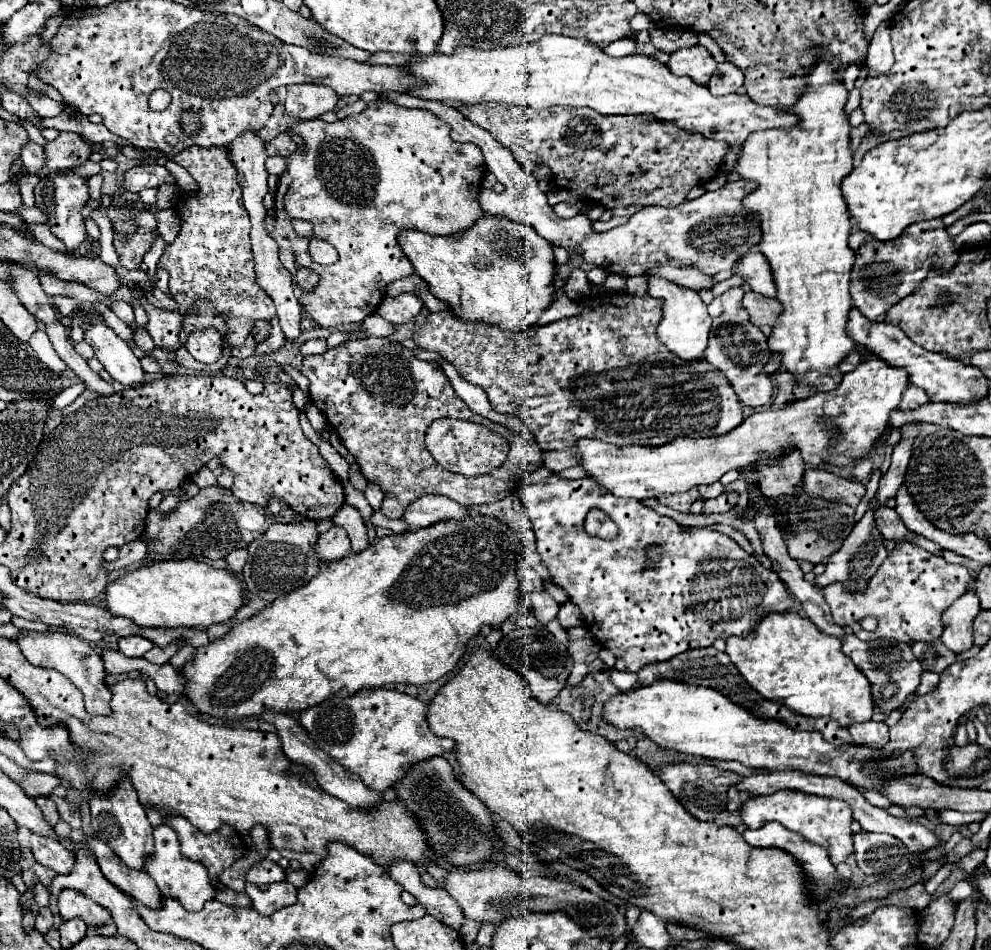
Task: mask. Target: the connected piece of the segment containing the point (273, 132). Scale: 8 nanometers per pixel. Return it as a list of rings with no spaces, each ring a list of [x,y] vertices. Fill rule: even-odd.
[[[279,87],[277,89],[279,103],[275,105],[275,110],[273,110],[273,114],[271,114],[271,118],[267,120],[267,124],[257,132],[257,136],[261,138],[261,140],[265,140],[265,142],[269,142],[269,140],[273,140],[277,134],[281,134],[281,132],[287,132],[289,130],[289,122],[287,122],[287,116],[284,113],[284,101],[286,96],[286,88]]]

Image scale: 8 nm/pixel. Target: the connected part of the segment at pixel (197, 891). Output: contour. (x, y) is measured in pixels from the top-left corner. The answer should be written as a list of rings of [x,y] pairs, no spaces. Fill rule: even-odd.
[[[161,824],[161,826],[153,828],[153,838],[155,838],[155,848],[153,848],[153,854],[145,856],[145,870],[155,880],[155,884],[161,890],[161,894],[179,898],[179,902],[187,910],[193,910],[193,912],[199,910],[205,902],[213,900],[217,890],[209,882],[205,866],[203,864],[195,864],[195,860],[185,860],[181,856],[177,832],[173,832],[173,828],[169,828],[167,824]]]

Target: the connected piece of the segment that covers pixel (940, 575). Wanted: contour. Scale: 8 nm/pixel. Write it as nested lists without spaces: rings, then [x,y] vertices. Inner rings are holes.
[[[901,540],[895,544],[893,552],[889,552],[865,590],[849,592],[843,584],[829,584],[821,588],[821,592],[831,606],[833,620],[839,626],[849,626],[857,638],[893,638],[915,644],[931,642],[941,636],[941,614],[953,604],[953,600],[957,600],[957,596],[963,596],[963,592],[971,588],[971,582],[973,578],[963,564],[949,564],[943,556],[925,552],[923,548],[917,548],[917,544]],[[867,616],[877,620],[873,632],[861,628],[861,620]]]

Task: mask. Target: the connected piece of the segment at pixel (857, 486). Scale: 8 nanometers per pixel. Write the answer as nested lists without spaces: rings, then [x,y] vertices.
[[[805,468],[803,490],[809,496],[821,496],[825,500],[845,502],[853,508],[857,508],[859,500],[865,494],[865,486],[861,482],[845,480],[827,470],[821,470],[821,468]]]

